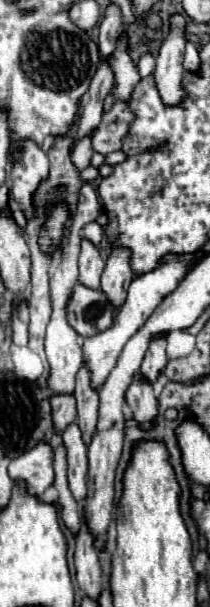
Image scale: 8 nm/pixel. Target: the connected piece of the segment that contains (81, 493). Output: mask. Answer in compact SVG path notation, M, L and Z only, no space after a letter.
M73 422L69 424L63 434L63 444L67 450L67 476L69 476L69 488L71 494L77 502L83 502L87 496L87 484L85 484L85 474L87 474L87 446L83 444L83 436L79 426Z

